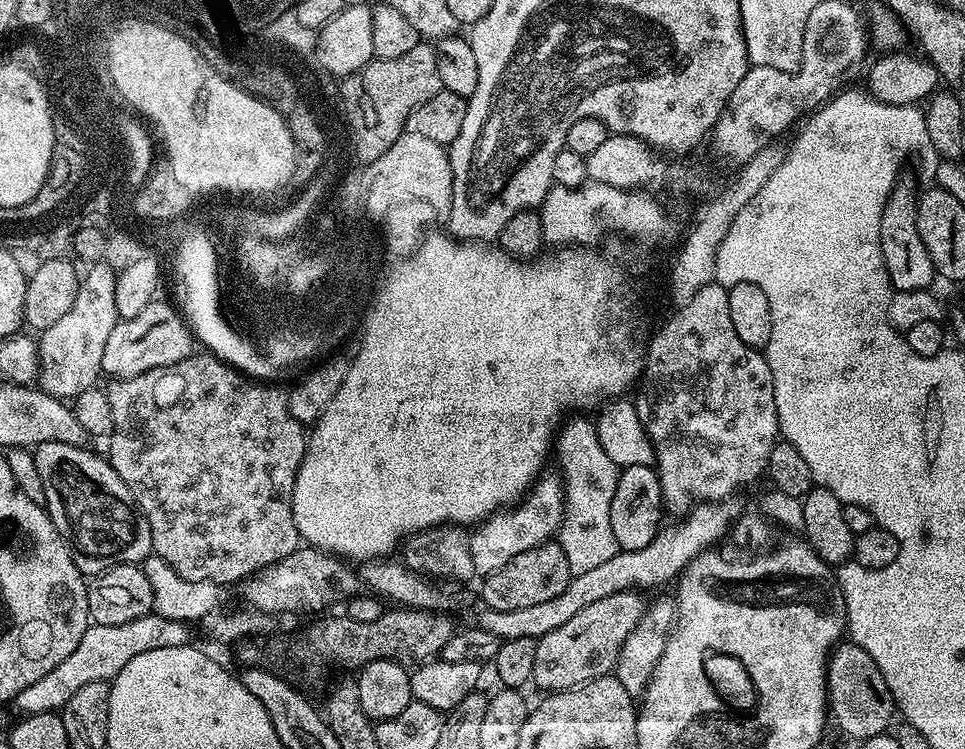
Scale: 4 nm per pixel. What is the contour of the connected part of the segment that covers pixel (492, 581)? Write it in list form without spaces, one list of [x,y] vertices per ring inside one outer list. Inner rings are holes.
[[[549,542],[542,546],[534,546],[534,550],[522,550],[518,558],[510,558],[502,570],[494,570],[483,577],[478,596],[484,608],[494,610],[523,610],[526,606],[535,606],[538,602],[547,602],[550,598],[558,598],[562,590],[572,581],[573,574],[566,560],[566,554],[558,542]]]

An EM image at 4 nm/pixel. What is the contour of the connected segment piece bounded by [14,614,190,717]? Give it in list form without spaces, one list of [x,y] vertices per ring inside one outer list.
[[[149,614],[142,618],[134,618],[134,622],[122,622],[122,626],[102,626],[92,624],[86,634],[82,634],[82,642],[74,646],[74,651],[54,666],[50,674],[42,674],[38,682],[26,686],[16,695],[14,708],[20,711],[21,717],[42,714],[43,712],[59,713],[60,709],[74,698],[74,693],[82,686],[99,680],[111,681],[126,666],[126,662],[138,658],[138,654],[146,654],[146,650],[166,650],[182,648],[189,643],[189,625],[182,621],[174,621],[157,614]]]

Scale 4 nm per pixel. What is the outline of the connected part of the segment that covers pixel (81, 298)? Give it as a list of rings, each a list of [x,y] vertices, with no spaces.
[[[94,268],[81,279],[74,306],[54,322],[54,326],[39,333],[38,384],[52,396],[74,398],[82,390],[93,387],[101,379],[102,350],[106,338],[118,323],[114,306],[117,273],[106,268]]]

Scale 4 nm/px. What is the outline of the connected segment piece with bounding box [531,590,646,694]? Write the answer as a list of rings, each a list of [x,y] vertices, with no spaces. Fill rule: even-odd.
[[[633,590],[610,594],[610,598],[590,602],[590,606],[578,610],[574,618],[562,622],[558,630],[550,630],[550,634],[540,637],[536,641],[531,683],[537,684],[541,693],[551,694],[609,675],[616,667],[626,638],[645,614],[646,600],[640,596],[643,595]]]

